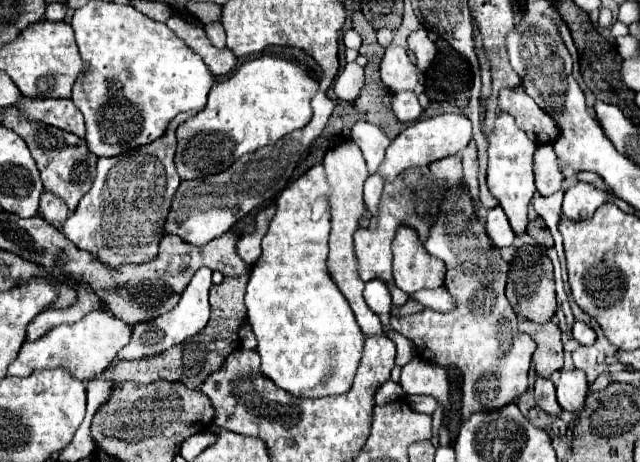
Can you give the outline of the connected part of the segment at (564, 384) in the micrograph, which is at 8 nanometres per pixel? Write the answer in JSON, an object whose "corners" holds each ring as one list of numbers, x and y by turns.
{"corners":[[582,370,560,372,560,378,556,382,556,398,564,410,572,410,572,412,580,410,586,400,586,390,588,390,588,382]]}

